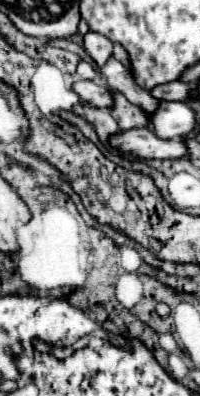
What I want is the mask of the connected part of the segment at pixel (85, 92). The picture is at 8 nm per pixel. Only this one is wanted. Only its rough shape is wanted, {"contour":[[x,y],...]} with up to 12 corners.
{"contour":[[77,80],[73,90],[81,102],[97,108],[113,106],[113,92],[91,80]]}

